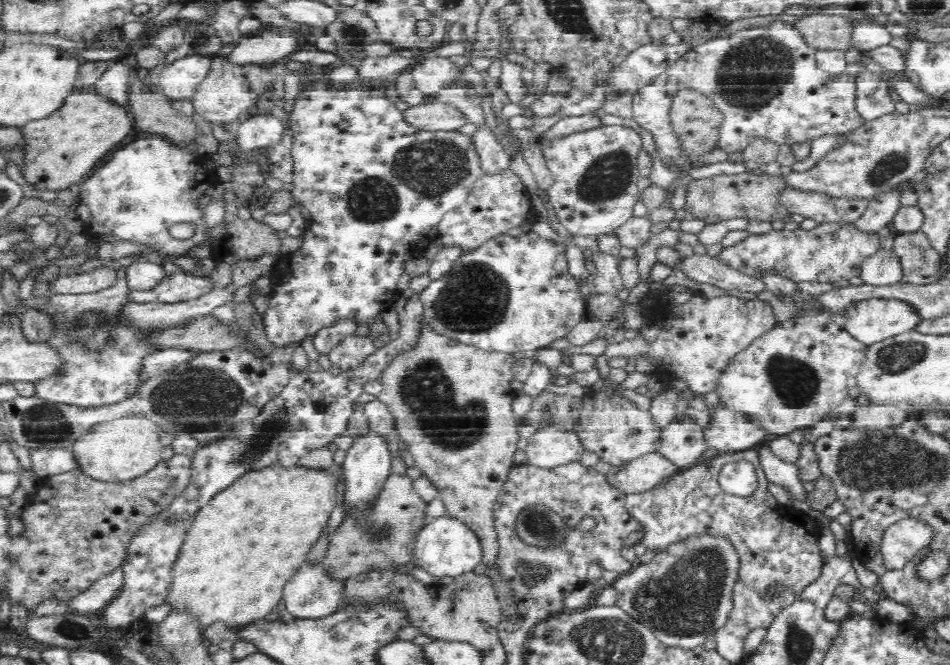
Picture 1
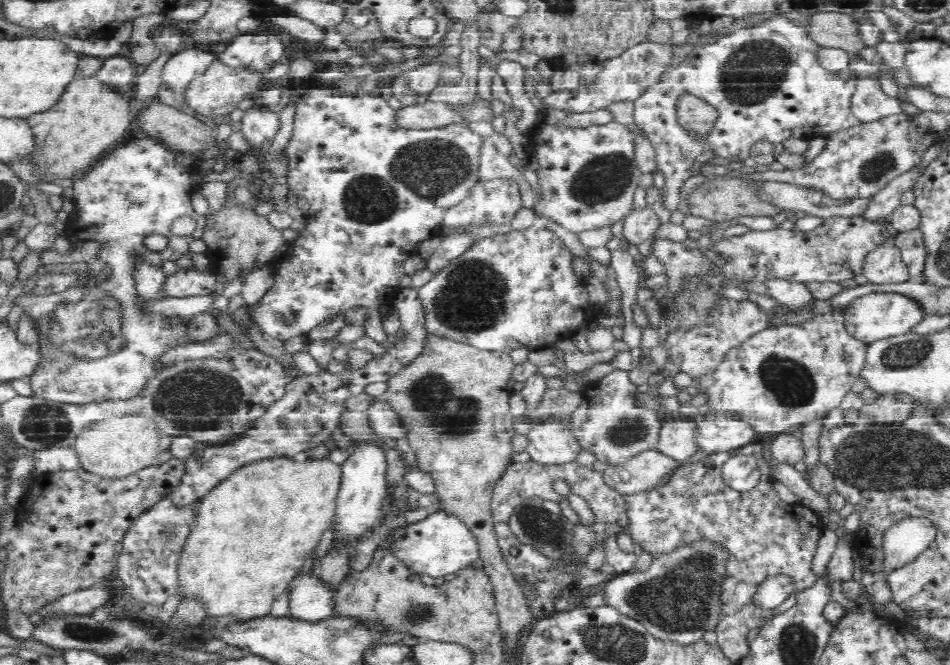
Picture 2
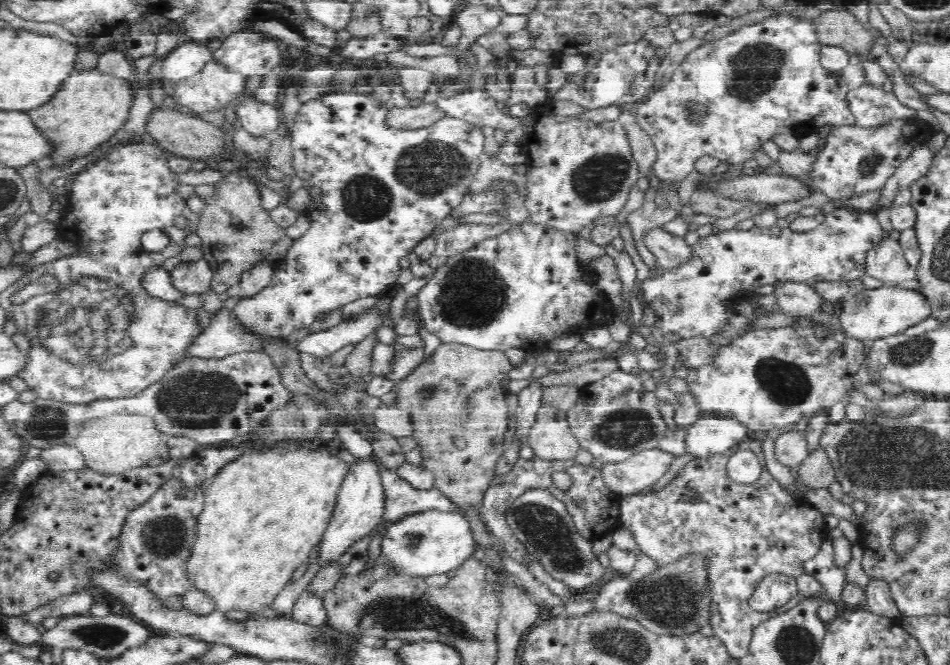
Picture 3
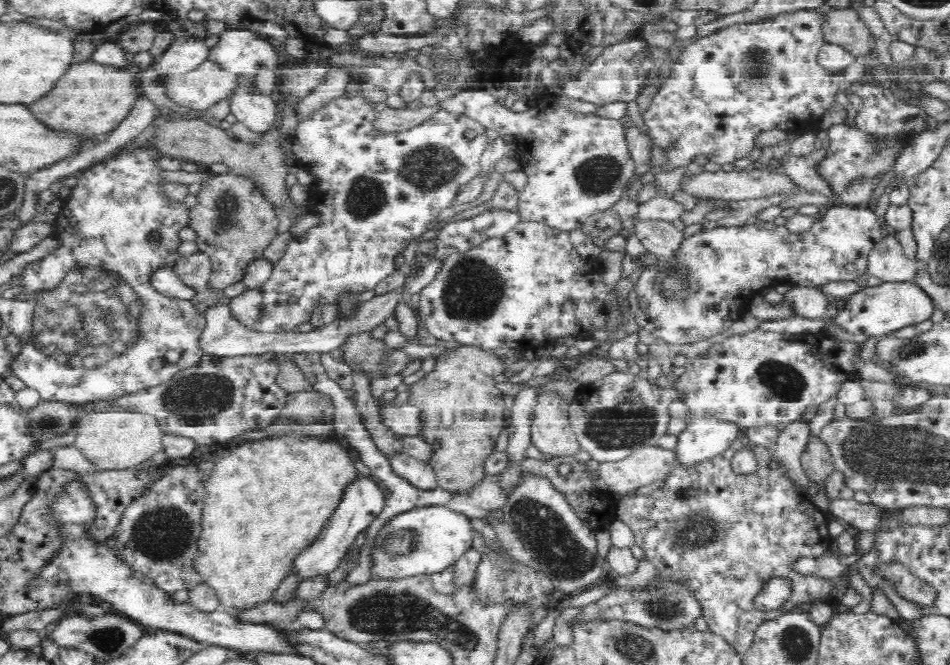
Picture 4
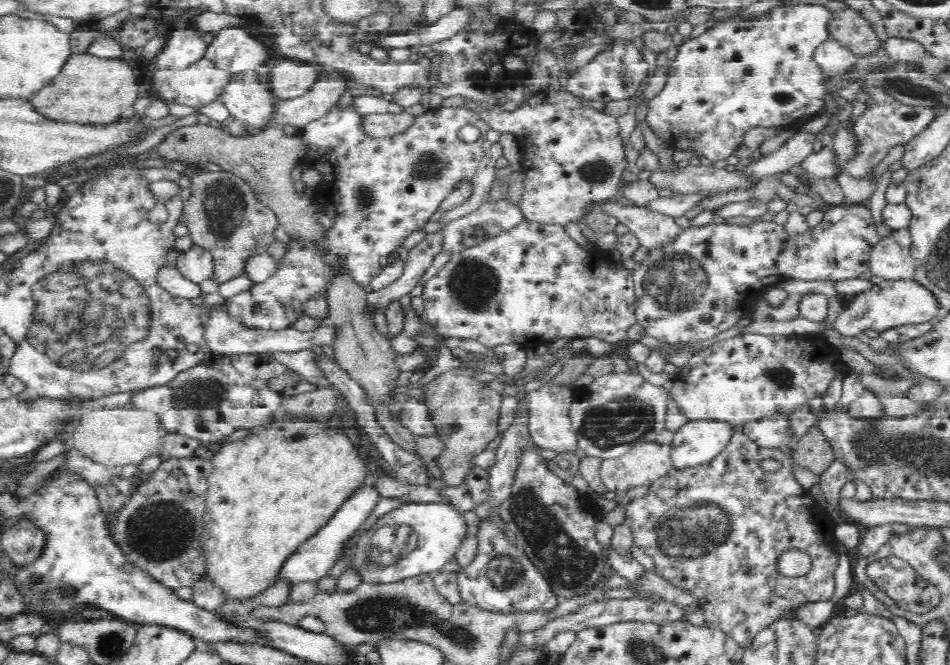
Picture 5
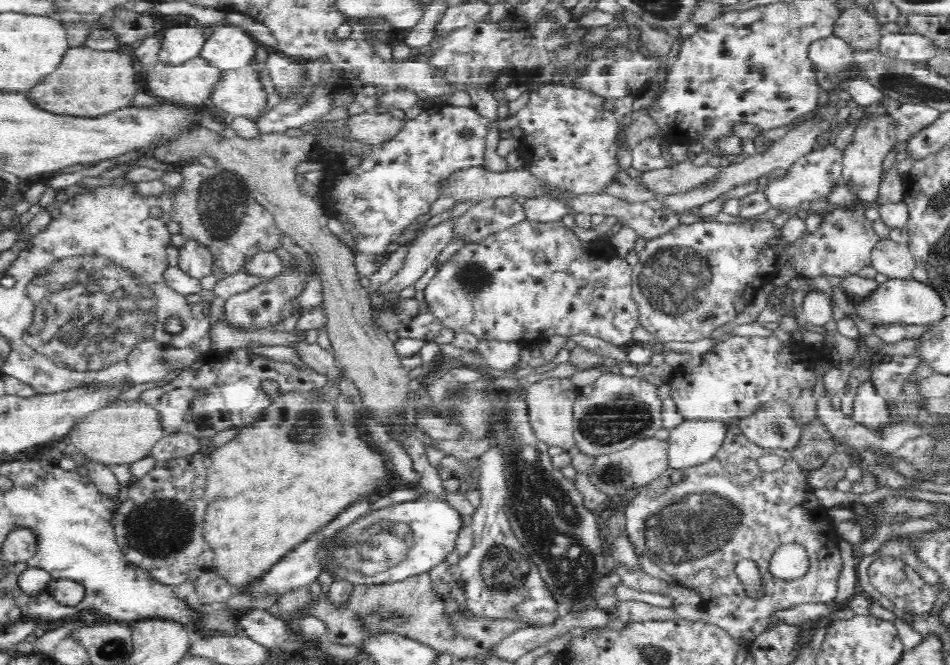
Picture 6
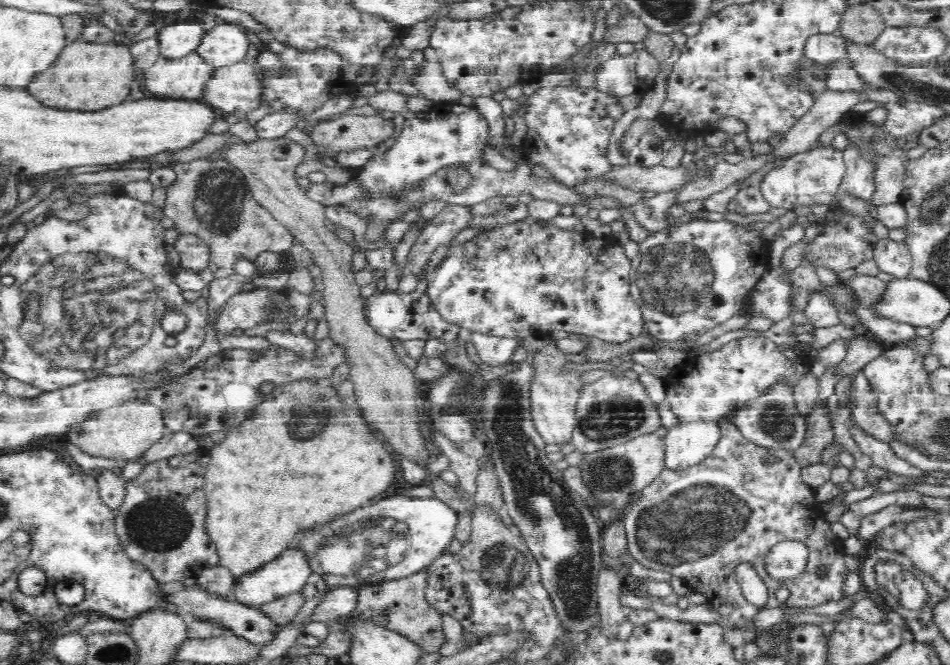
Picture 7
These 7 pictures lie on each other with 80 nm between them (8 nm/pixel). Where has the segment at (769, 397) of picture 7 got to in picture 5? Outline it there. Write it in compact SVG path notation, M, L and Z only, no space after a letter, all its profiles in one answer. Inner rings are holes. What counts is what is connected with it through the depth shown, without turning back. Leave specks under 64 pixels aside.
M760 420L759 423L748 424L739 428L743 431L748 439L758 446L768 449L778 449L787 444L786 427L788 427L789 420Z

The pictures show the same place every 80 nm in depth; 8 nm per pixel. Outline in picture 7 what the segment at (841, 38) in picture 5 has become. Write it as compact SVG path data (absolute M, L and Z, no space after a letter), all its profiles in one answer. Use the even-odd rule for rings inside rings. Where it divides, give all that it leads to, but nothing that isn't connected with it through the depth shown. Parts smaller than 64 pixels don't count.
M858 3L844 10L838 22L837 34L850 44L872 47L885 28L880 14L872 6Z

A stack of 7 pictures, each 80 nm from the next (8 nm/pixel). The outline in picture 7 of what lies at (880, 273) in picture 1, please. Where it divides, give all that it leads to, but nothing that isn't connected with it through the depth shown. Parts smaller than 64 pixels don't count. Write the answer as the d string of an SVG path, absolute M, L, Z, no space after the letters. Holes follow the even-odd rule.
M889 238L880 239L875 246L873 258L880 272L893 274L896 278L906 278L911 274L913 256L905 242L894 242Z

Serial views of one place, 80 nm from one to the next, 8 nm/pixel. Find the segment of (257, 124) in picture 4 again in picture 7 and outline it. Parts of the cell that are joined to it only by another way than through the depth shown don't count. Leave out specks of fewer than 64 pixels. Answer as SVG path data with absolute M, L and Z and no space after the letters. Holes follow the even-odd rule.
M244 60L234 67L216 69L202 102L231 115L246 115L264 104L263 94L262 81L256 79L253 67Z

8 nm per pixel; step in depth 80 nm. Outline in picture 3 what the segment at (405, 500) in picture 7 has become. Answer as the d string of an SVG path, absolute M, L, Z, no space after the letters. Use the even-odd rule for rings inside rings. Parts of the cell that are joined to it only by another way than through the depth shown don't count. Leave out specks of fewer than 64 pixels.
M422 511L394 523L382 536L382 551L391 568L417 577L446 574L474 557L476 540L458 512Z

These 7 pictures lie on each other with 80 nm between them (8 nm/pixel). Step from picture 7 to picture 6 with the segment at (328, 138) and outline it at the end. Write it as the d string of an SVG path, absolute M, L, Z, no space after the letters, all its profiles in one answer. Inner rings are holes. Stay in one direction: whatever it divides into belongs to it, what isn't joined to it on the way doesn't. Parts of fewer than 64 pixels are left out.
M370 111L358 116L352 116L351 134L358 140L370 144L384 142L396 136L408 120L396 118L390 113Z

